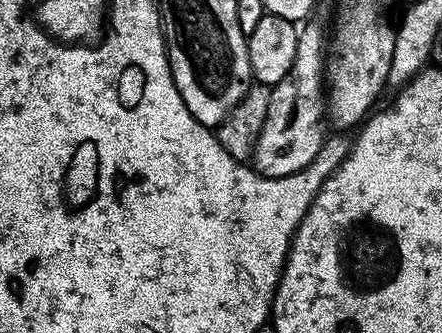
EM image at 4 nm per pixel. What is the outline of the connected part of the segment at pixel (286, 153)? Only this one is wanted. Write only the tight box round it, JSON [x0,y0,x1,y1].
[251,24,326,177]

